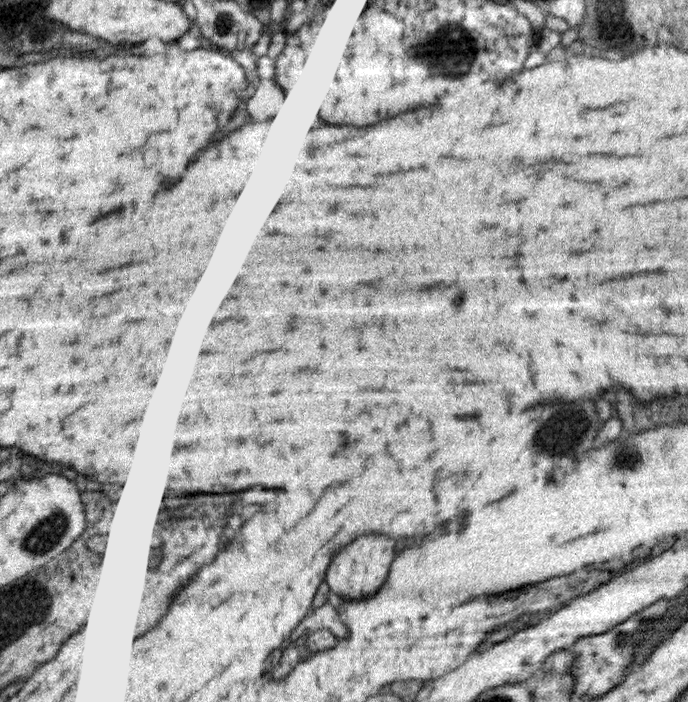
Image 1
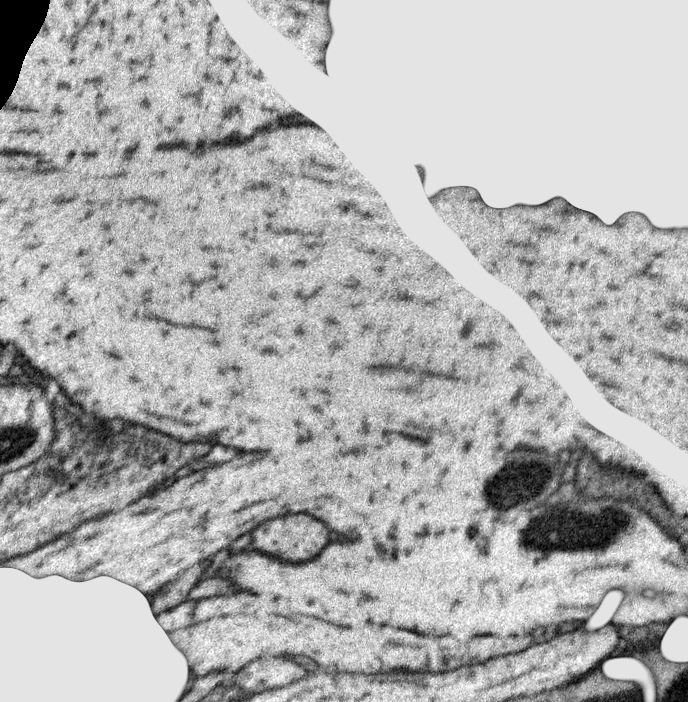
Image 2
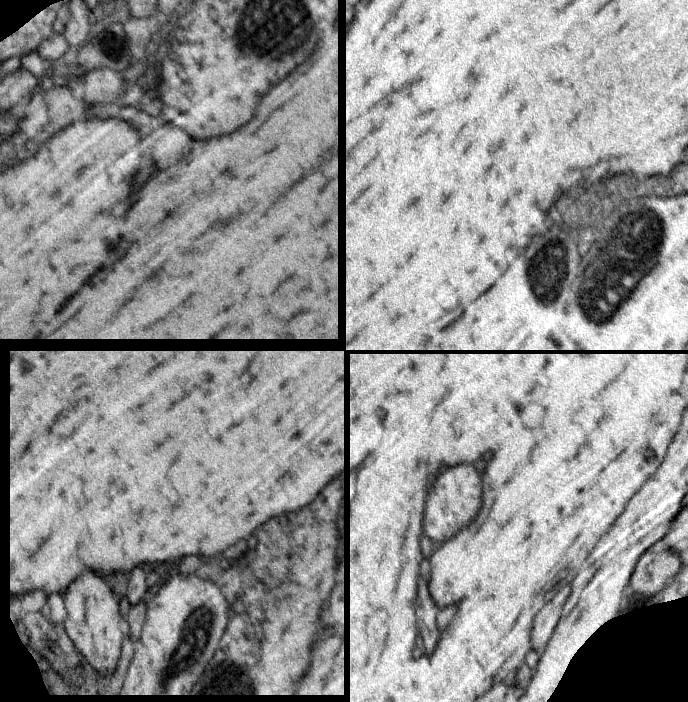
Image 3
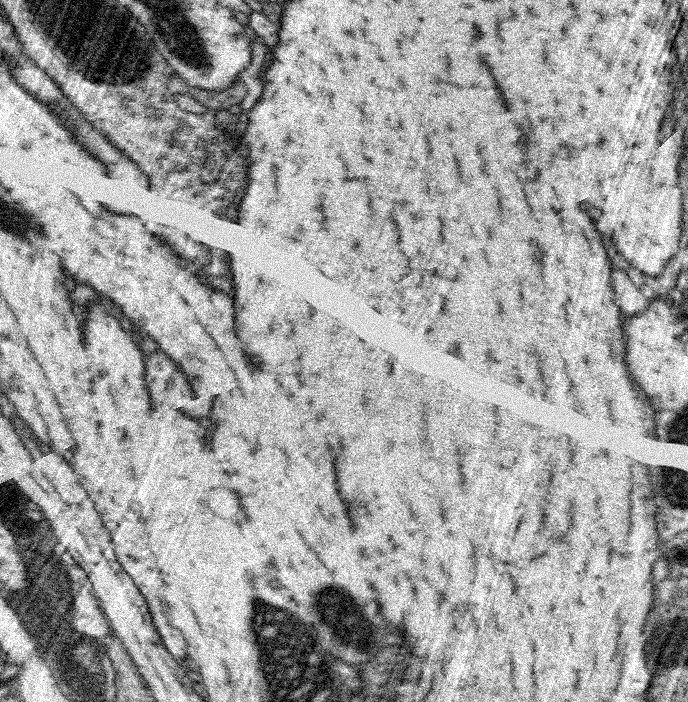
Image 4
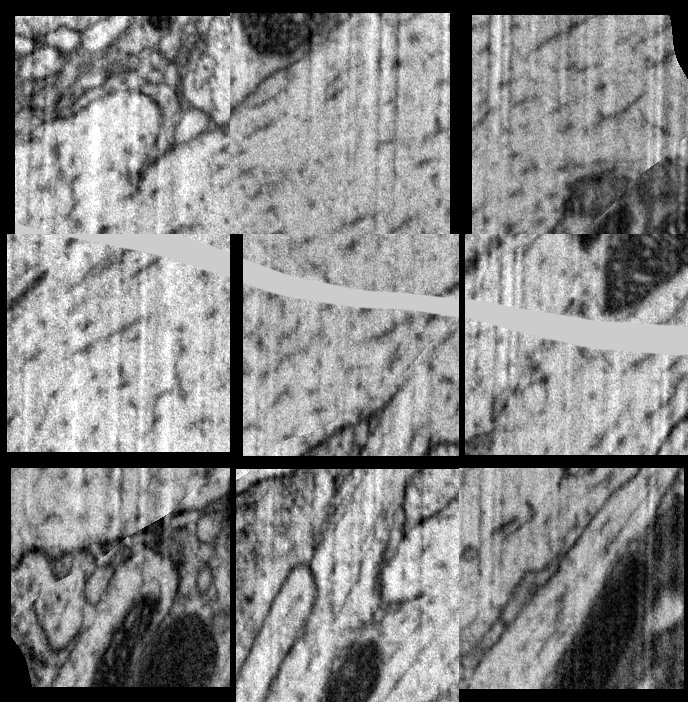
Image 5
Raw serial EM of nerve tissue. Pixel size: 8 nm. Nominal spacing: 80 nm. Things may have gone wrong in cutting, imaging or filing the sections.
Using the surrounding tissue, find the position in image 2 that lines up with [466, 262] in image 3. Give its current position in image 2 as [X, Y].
[496, 389]

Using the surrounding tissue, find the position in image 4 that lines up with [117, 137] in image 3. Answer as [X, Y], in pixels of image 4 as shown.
[643, 256]

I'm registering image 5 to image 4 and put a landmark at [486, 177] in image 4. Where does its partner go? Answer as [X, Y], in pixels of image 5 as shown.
[119, 284]

